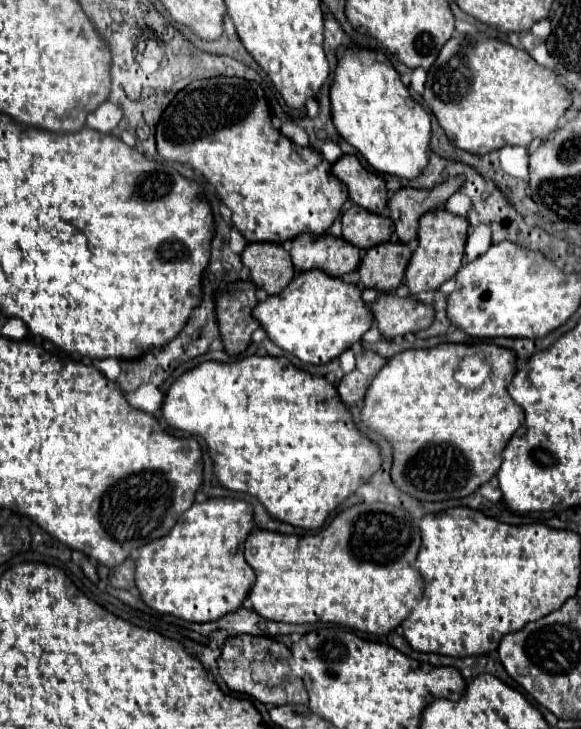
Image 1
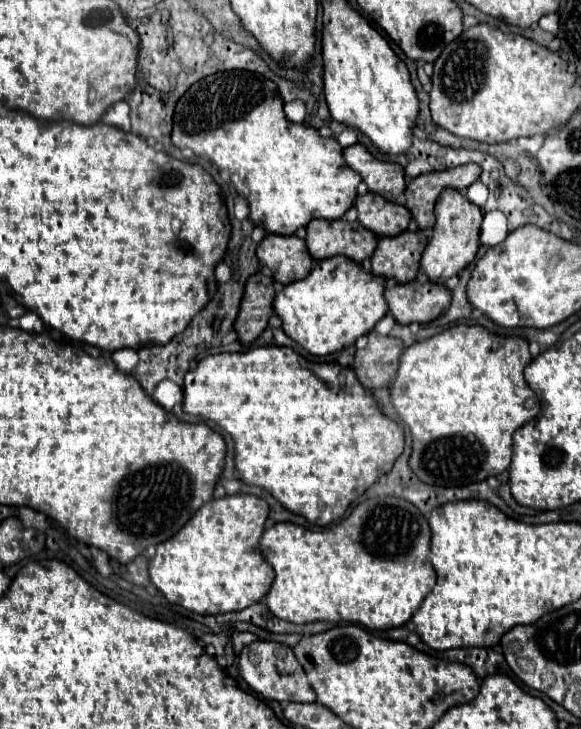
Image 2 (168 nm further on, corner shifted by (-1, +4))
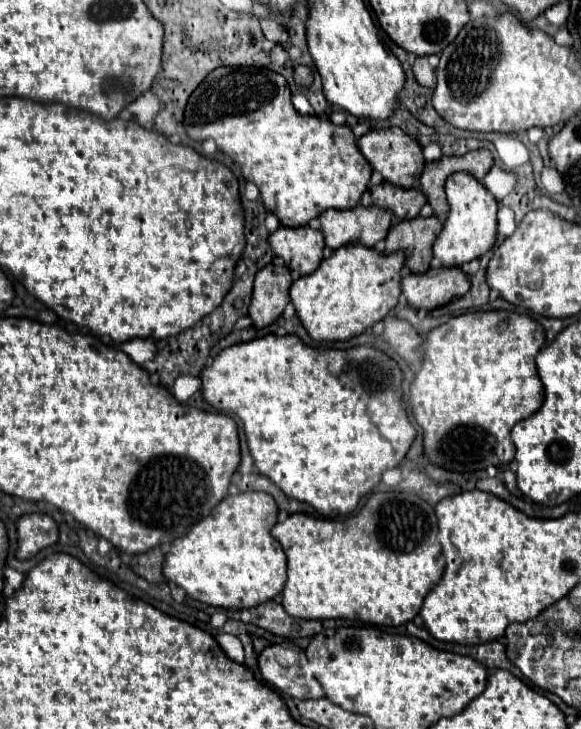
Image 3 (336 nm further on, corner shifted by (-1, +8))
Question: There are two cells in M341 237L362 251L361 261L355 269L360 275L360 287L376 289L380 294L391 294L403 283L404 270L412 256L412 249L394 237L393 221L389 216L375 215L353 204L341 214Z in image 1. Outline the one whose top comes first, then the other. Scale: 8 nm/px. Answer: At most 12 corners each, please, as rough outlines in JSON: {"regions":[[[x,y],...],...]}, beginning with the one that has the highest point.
{"regions":[[[356,204],[341,237],[361,251],[391,241],[393,221]],[[396,238],[363,250],[360,287],[391,294],[412,249]]]}

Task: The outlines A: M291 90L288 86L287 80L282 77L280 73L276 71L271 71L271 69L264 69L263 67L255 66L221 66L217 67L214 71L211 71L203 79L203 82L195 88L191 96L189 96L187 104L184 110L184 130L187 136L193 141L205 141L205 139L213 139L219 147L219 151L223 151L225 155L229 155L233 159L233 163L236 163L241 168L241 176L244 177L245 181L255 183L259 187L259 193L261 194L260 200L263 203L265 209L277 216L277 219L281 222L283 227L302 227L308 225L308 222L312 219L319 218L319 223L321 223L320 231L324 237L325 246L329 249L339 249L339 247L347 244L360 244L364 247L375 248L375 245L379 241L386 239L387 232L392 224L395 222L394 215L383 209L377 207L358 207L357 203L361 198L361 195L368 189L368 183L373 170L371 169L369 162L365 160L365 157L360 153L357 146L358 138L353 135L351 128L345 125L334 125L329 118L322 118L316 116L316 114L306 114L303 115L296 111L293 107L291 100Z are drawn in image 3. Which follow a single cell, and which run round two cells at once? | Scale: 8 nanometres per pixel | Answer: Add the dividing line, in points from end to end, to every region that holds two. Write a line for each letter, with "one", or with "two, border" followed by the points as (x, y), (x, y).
A: two, border (356, 206), (343, 209), (326, 208), (319, 217)

